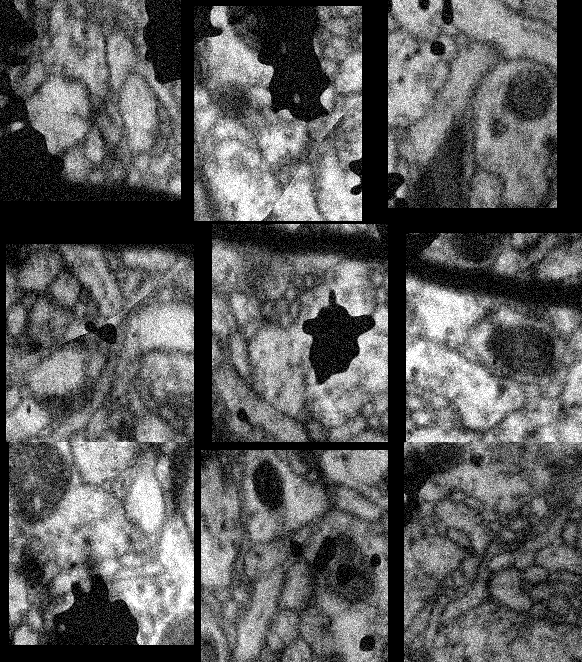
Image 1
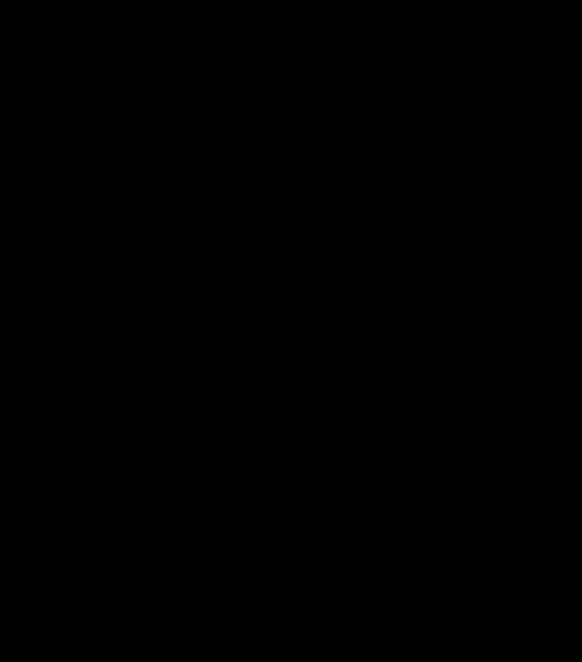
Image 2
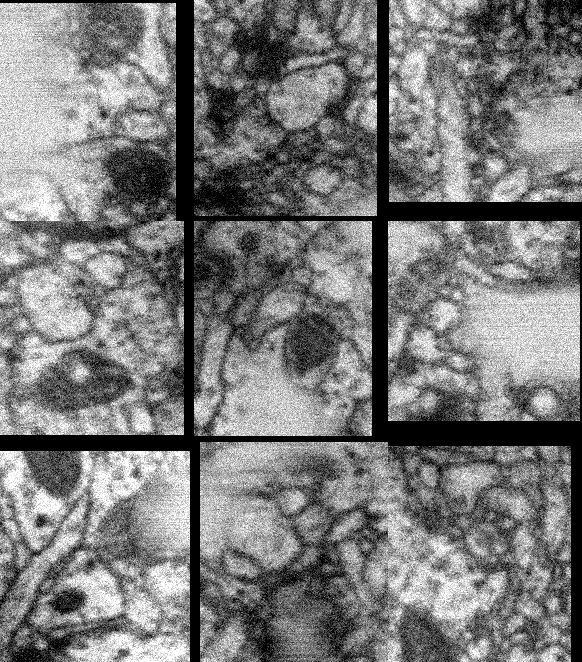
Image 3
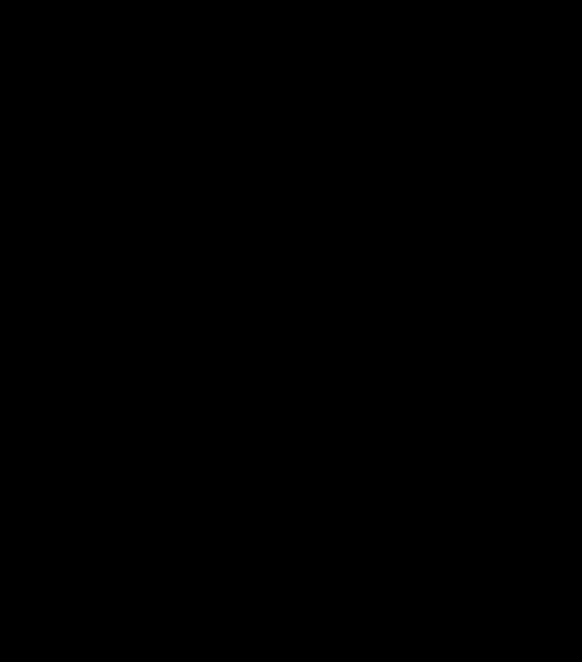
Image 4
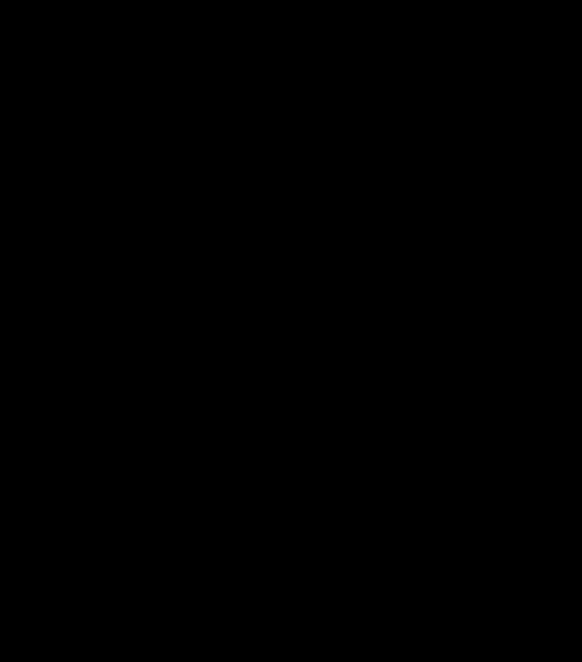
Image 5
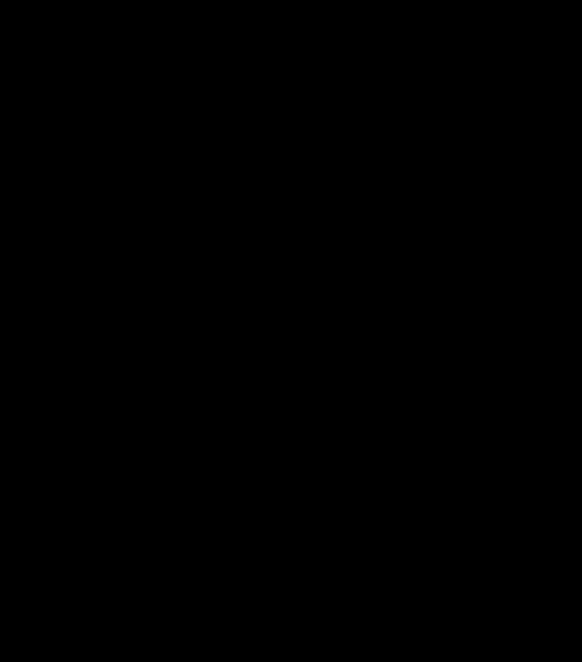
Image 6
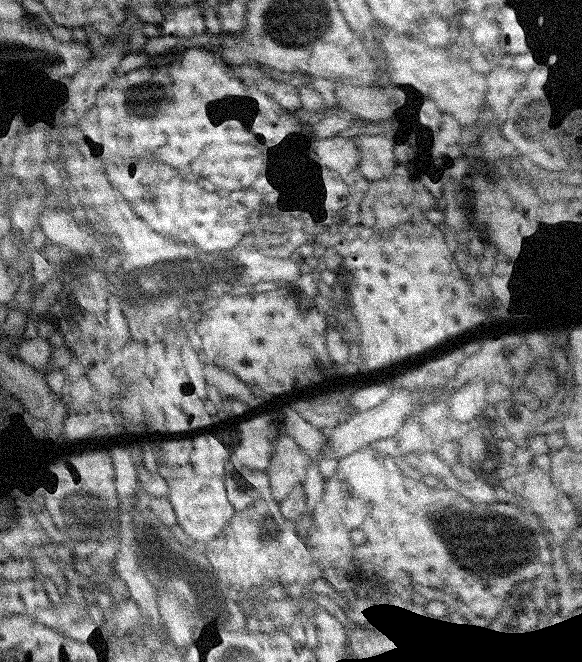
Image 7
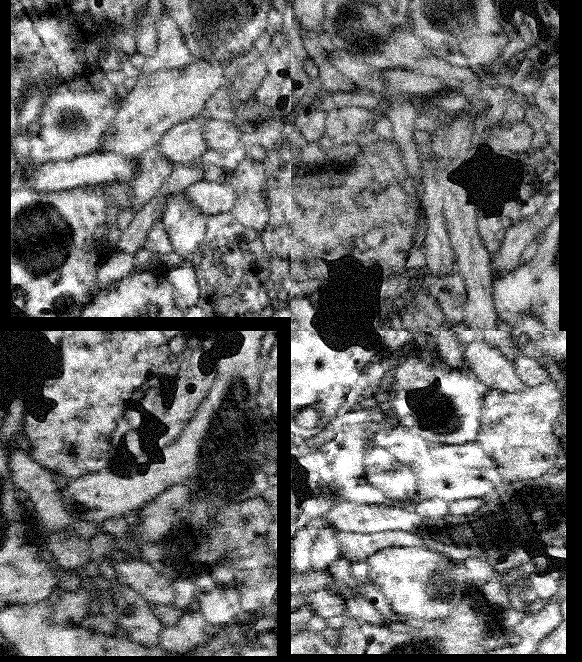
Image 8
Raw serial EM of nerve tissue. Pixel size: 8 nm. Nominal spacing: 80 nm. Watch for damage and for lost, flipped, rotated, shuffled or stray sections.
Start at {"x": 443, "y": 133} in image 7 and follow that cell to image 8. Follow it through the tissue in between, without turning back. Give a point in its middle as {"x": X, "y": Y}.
{"x": 221, "y": 136}

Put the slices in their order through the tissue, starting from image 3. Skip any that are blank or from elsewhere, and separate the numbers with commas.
3, 1, 8, 7

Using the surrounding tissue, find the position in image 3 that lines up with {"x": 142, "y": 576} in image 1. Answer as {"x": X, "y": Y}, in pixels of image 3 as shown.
{"x": 179, "y": 271}

